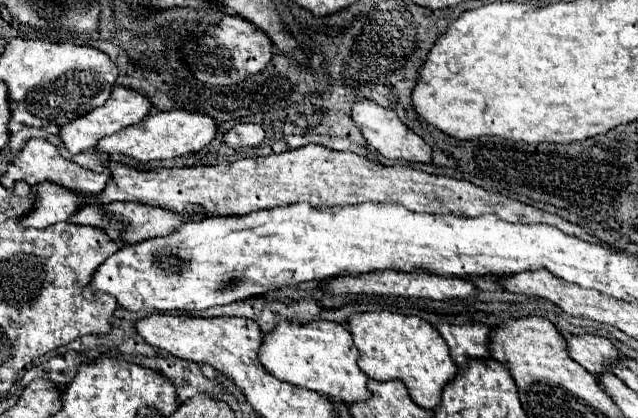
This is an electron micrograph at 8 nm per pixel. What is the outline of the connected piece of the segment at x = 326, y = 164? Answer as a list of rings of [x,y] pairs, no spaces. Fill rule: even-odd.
[[[307,144],[295,150],[265,158],[243,158],[219,166],[199,166],[199,168],[155,168],[151,172],[137,172],[135,168],[123,164],[111,164],[111,188],[105,188],[97,196],[79,196],[57,184],[37,184],[35,206],[19,218],[21,228],[47,228],[57,222],[67,220],[81,202],[141,202],[149,206],[161,206],[175,212],[183,212],[185,204],[201,204],[205,214],[241,216],[253,210],[269,210],[275,206],[291,206],[307,202],[311,206],[357,206],[363,202],[381,204],[401,204],[411,212],[427,214],[455,214],[455,216],[483,216],[495,214],[505,222],[521,224],[549,224],[563,230],[569,236],[581,238],[591,244],[609,248],[609,244],[587,234],[581,226],[563,220],[561,216],[549,214],[545,210],[521,204],[501,194],[487,192],[471,182],[455,180],[449,176],[435,176],[411,166],[401,164],[379,164],[371,162],[353,152],[337,152],[319,144]]]

